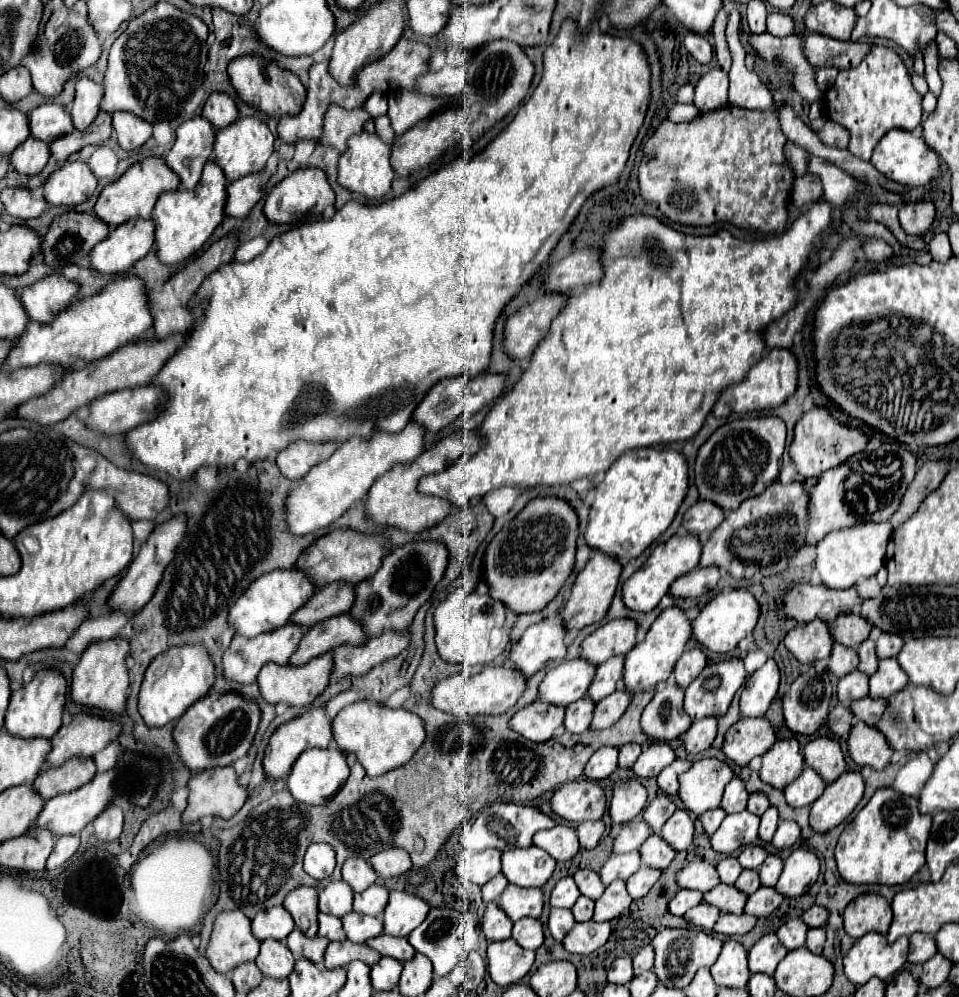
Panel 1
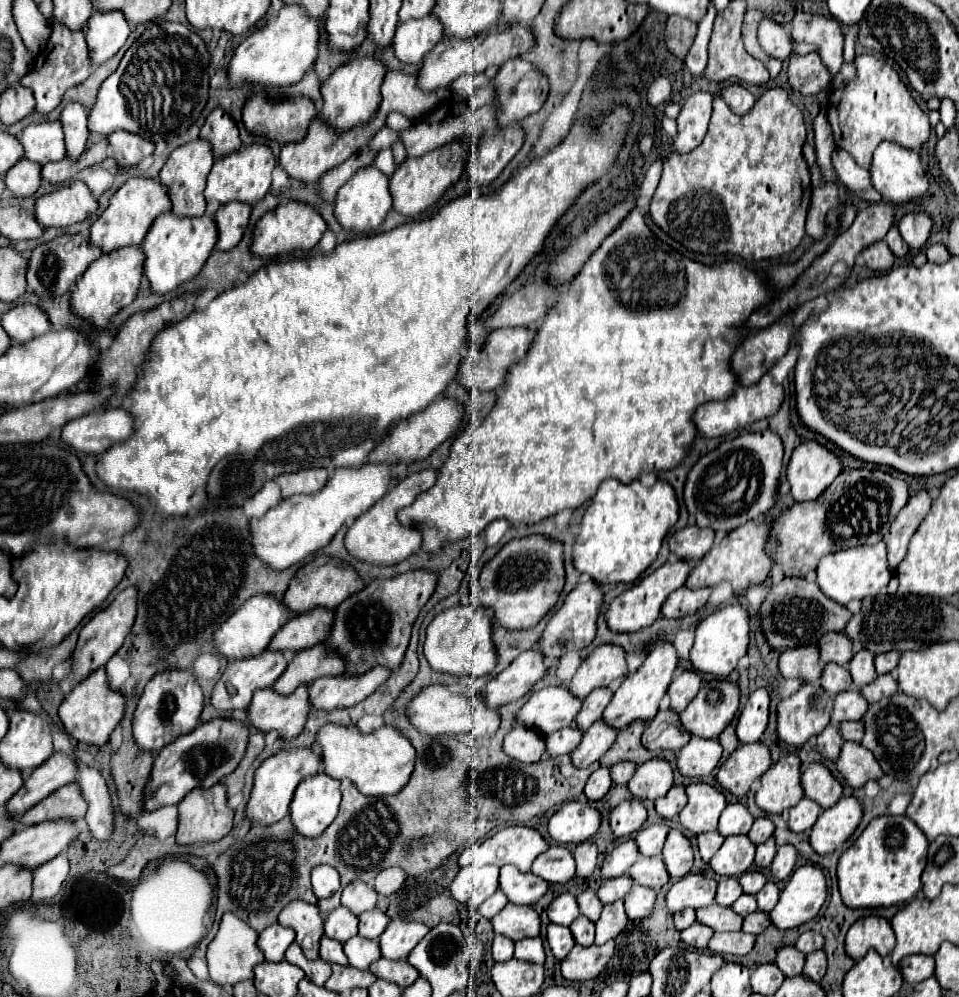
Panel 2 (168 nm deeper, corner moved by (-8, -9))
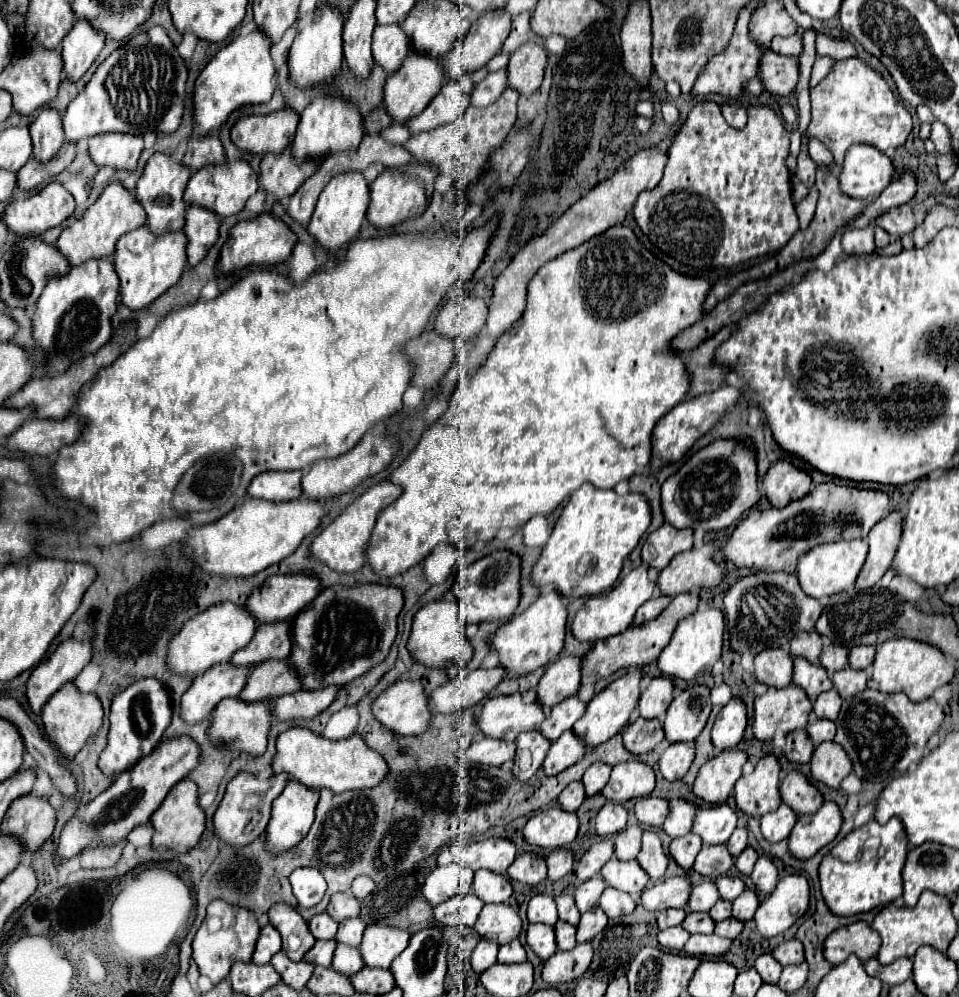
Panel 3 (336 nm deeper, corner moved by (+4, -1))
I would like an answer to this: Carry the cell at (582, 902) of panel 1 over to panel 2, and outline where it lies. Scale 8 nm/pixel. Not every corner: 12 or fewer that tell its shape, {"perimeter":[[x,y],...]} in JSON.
{"perimeter":[[580,915],[572,925],[576,945],[594,943],[594,925]]}

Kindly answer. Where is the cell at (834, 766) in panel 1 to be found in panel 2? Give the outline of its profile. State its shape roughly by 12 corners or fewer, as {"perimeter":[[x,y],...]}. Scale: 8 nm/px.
{"perimeter":[[822,763],[802,775],[804,797],[822,809],[842,795],[840,783]]}

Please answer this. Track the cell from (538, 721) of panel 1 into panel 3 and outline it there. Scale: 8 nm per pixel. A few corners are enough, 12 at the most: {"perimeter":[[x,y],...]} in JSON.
{"perimeter":[[476,739],[466,759],[484,765],[510,765],[514,741]]}

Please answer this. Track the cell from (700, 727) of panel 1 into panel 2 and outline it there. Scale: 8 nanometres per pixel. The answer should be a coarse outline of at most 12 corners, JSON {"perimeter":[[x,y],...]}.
{"perimeter":[[690,739],[676,755],[684,777],[710,775],[718,739]]}

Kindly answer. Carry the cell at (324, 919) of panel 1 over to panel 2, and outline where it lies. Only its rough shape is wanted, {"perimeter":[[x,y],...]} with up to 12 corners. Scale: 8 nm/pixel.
{"perimeter":[[322,937],[320,959],[346,965],[342,943]]}

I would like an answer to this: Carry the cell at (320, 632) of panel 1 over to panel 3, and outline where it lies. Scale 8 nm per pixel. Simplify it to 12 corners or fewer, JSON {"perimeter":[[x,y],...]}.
{"perimeter":[[288,659],[260,663],[240,699],[252,703],[302,687]]}

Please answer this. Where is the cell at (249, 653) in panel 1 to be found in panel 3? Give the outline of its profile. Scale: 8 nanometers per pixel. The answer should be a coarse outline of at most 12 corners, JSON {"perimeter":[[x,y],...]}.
{"perimeter":[[220,663],[182,695],[182,719],[198,723],[238,697],[252,667]]}

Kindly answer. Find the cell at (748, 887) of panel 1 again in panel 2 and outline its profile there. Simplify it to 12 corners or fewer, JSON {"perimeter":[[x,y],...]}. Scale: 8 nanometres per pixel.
{"perimeter":[[742,897],[732,905],[740,917],[756,911],[754,897]]}

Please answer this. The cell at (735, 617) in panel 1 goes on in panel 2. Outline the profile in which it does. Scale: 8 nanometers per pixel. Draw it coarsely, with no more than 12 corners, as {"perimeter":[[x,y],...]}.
{"perimeter":[[714,611],[690,649],[700,673],[728,677],[746,655],[748,611]]}

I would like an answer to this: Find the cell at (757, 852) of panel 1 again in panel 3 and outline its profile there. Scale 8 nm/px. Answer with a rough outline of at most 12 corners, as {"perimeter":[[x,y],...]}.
{"perimeter":[[732,875],[718,877],[720,897],[734,901],[744,881]]}

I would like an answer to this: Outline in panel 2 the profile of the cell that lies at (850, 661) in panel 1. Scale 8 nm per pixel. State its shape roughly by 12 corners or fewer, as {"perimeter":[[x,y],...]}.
{"perimeter":[[828,663],[820,687],[830,695],[852,689],[850,673]]}

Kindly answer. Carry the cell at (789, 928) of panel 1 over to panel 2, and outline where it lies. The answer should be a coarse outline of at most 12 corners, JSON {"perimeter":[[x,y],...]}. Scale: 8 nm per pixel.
{"perimeter":[[784,947],[776,961],[786,979],[798,977],[804,955]]}

